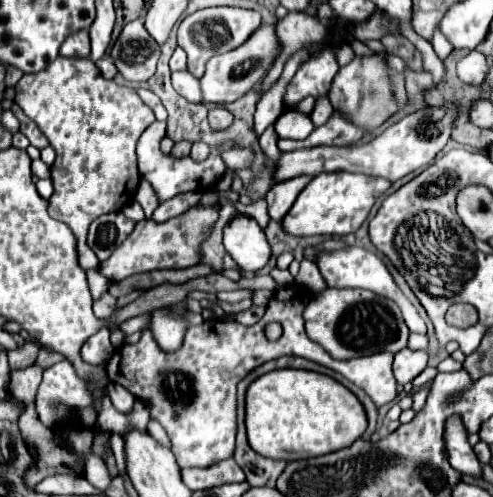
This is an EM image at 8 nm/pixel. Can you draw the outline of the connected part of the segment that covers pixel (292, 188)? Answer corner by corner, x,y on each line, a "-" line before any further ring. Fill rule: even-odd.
296,176
292,180
286,180
286,182
278,182
274,184
268,194
266,194
266,200
268,200
268,212
270,212
270,218
272,220
282,220
286,216
286,212
290,210
290,206
294,204
296,196
300,194
300,190
312,180
312,176

